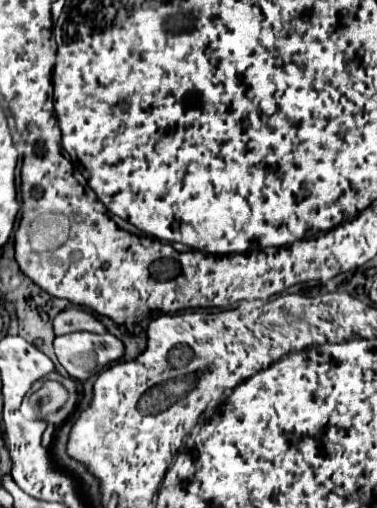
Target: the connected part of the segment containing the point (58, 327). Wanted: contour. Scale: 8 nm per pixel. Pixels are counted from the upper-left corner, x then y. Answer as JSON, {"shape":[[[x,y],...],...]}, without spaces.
{"shape":[[[77,308],[59,312],[53,320],[53,330],[57,336],[77,332],[77,330],[87,330],[93,334],[105,334],[107,332],[105,326],[93,314],[89,314],[85,310],[77,310]]]}

